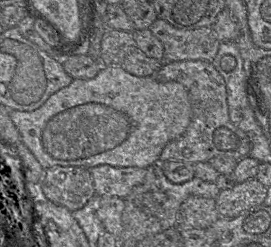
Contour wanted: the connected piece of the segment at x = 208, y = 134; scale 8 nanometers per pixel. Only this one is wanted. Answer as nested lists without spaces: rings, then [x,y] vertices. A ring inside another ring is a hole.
[[[203,60],[163,62],[154,78],[159,82],[175,81],[182,84],[188,91],[191,104],[190,124],[180,137],[164,147],[159,164],[176,160],[194,165],[200,162],[208,162],[214,157],[227,157],[240,161],[249,156],[250,139],[245,132],[231,122],[226,85],[223,77],[211,62]]]

